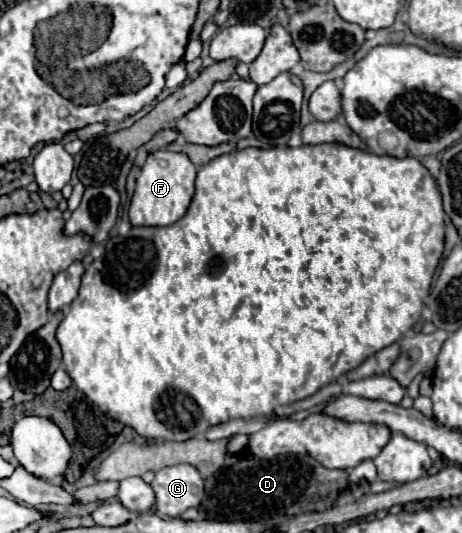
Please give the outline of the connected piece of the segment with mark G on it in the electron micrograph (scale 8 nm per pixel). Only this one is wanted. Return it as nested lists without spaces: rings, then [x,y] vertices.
[[[192,465],[164,467],[150,485],[156,493],[156,511],[168,517],[180,517],[186,509],[198,507],[204,495],[204,479]]]

